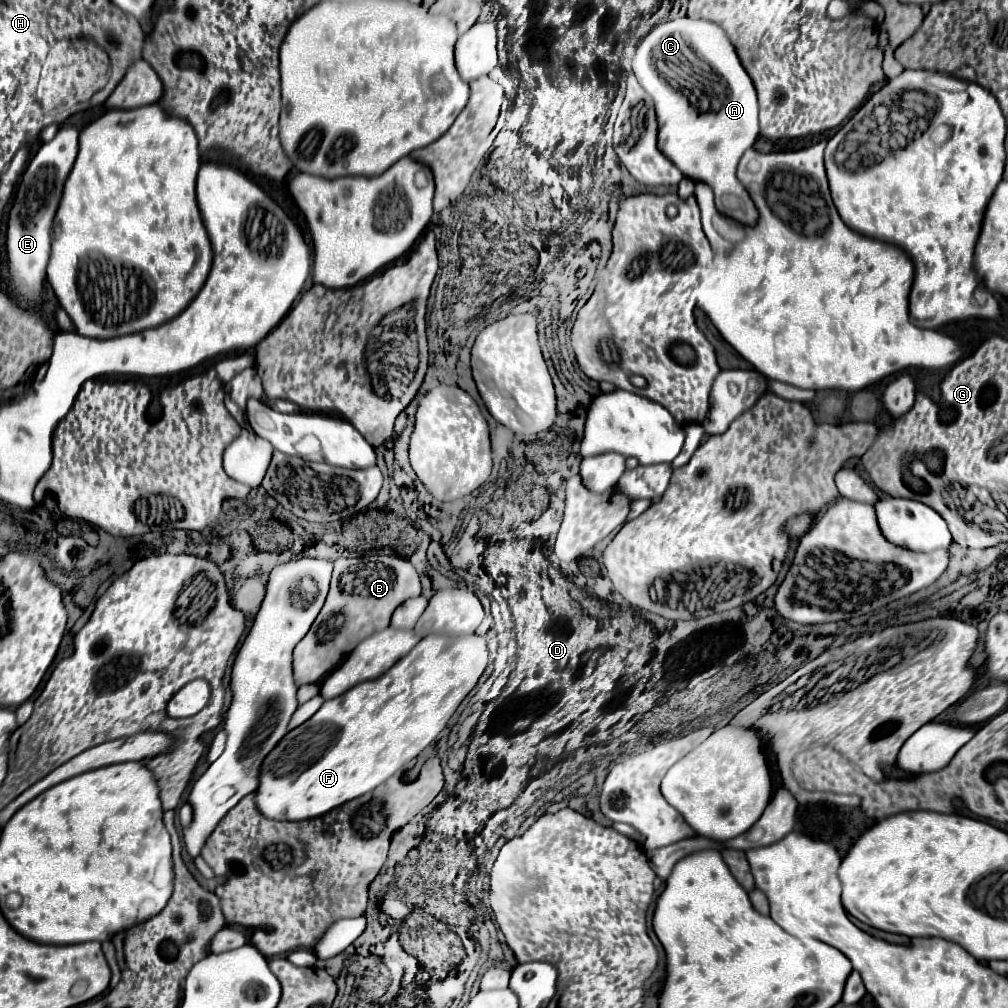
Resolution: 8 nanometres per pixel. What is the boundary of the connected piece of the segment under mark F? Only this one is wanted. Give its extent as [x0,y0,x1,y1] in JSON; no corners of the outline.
[254,634,486,822]

